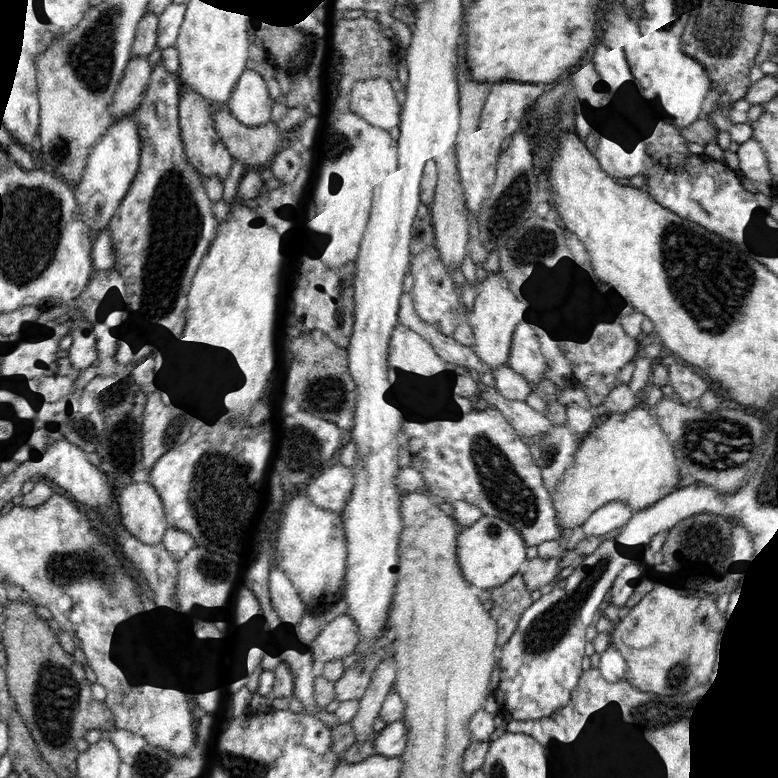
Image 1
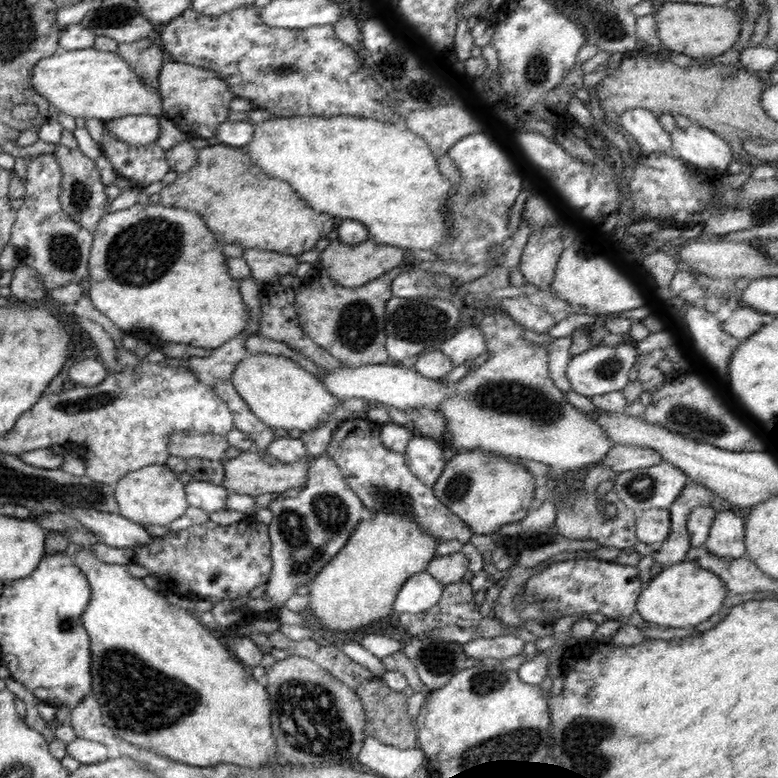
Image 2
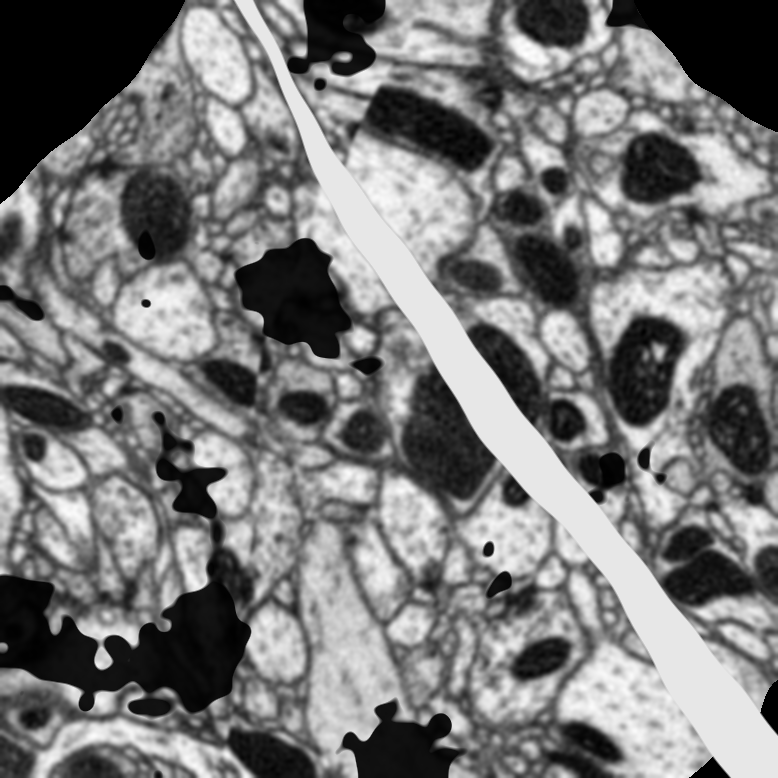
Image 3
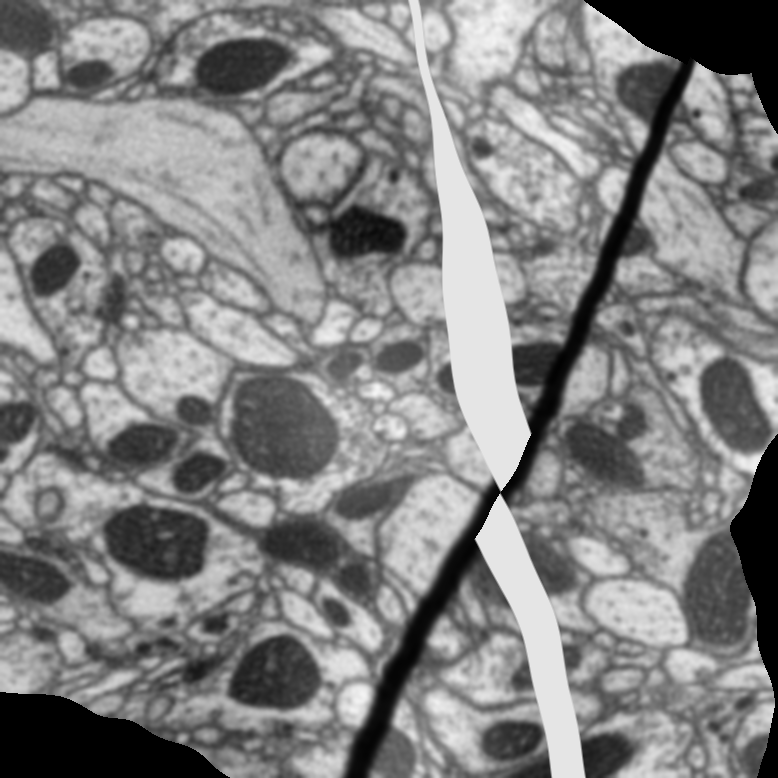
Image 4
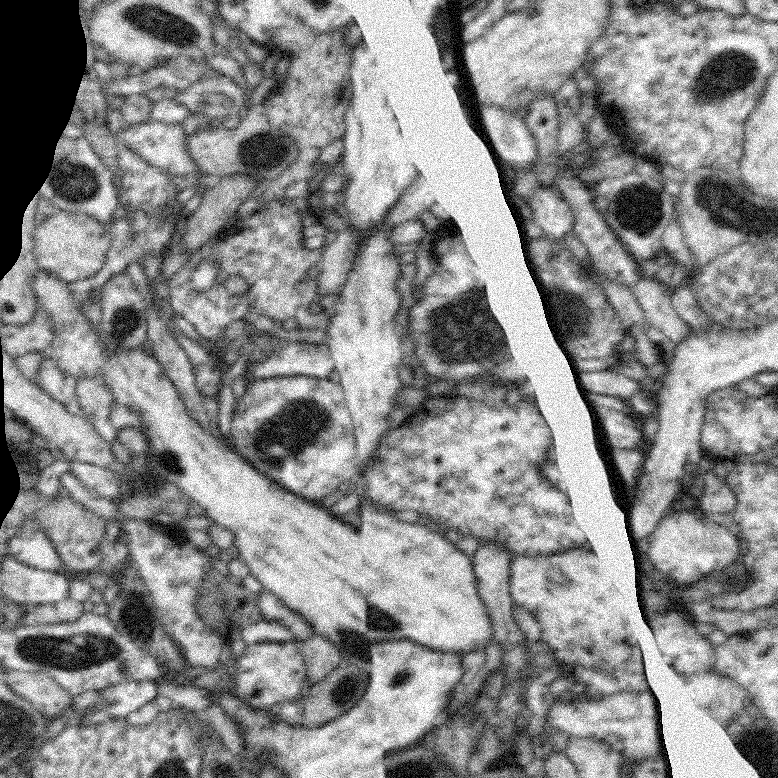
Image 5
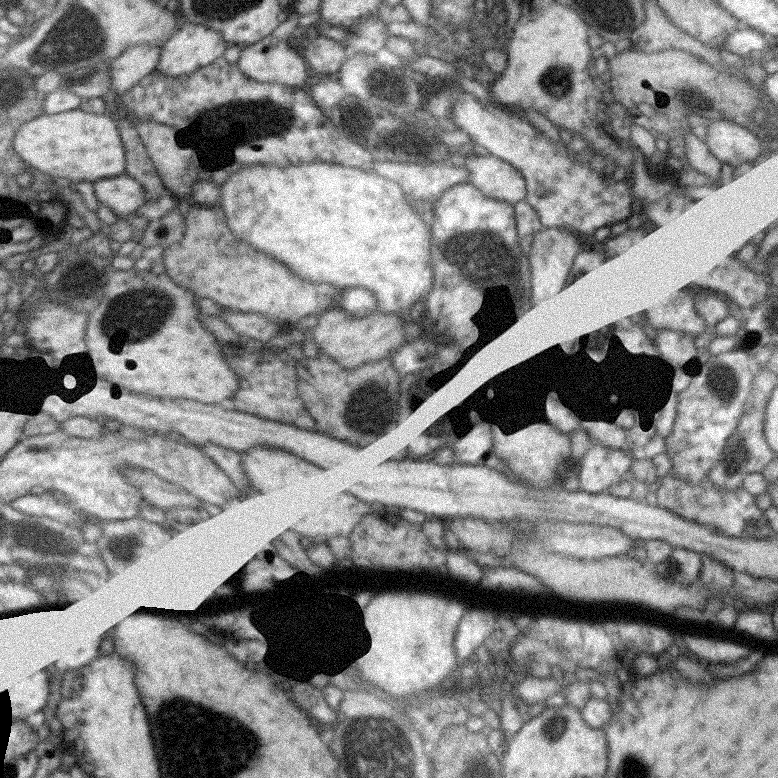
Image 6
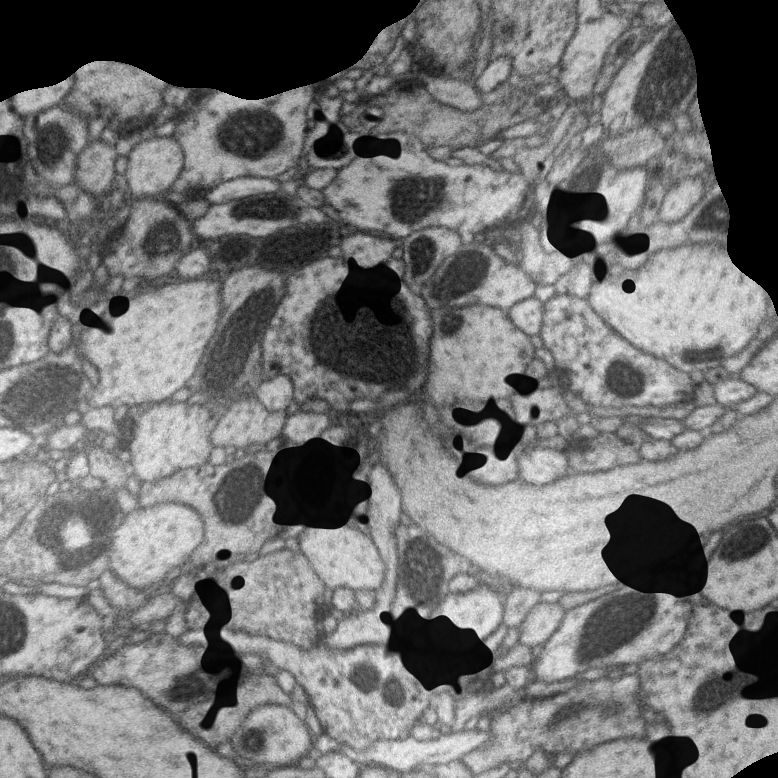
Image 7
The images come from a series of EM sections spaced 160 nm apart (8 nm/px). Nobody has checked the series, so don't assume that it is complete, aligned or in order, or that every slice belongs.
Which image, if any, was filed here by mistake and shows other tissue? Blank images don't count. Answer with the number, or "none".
5

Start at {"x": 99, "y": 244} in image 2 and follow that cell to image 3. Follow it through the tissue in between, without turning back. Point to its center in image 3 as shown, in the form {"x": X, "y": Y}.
{"x": 161, "y": 314}

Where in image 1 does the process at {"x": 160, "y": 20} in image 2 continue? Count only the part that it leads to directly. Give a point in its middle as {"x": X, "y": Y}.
{"x": 129, "y": 95}

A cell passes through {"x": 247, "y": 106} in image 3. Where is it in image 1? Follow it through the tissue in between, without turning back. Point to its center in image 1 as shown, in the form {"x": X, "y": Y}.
{"x": 206, "y": 152}

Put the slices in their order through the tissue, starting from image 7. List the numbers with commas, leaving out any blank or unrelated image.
7, 4, 3, 1, 6, 2

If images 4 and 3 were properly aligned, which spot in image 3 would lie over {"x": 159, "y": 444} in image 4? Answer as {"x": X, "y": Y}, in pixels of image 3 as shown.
{"x": 581, "y": 454}

